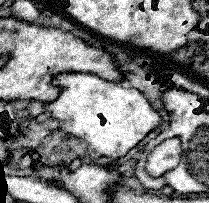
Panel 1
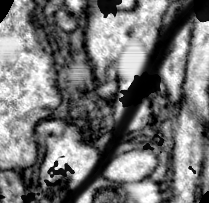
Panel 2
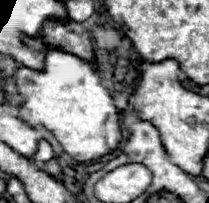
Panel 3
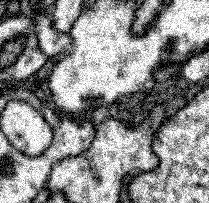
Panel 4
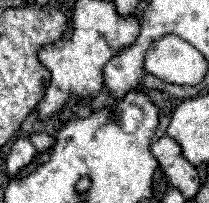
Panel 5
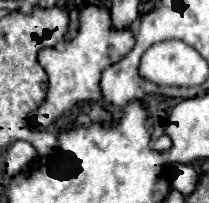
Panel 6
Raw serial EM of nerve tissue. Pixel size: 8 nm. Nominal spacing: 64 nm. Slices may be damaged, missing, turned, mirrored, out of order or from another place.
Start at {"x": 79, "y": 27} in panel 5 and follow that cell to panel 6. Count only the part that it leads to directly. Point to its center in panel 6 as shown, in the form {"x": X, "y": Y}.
{"x": 74, "y": 75}

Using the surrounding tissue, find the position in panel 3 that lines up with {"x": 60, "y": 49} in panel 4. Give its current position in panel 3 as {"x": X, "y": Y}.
{"x": 48, "y": 140}

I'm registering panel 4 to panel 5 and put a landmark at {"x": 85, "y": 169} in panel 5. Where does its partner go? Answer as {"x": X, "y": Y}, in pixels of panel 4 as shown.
{"x": 138, "y": 40}

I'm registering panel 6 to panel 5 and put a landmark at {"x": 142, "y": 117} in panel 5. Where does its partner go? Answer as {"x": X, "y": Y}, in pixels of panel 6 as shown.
{"x": 142, "y": 117}

